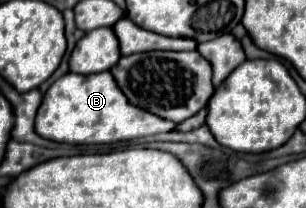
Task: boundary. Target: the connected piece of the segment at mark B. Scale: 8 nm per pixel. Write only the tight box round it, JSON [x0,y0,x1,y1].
[36,72,174,144]

